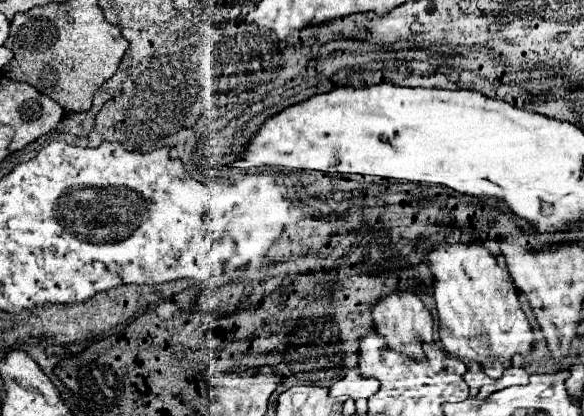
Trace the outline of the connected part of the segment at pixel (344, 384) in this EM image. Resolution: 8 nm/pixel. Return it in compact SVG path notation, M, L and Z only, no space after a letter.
M349 369L349 373L331 387L331 397L371 397L377 393L377 389L377 381L363 377L355 369Z

